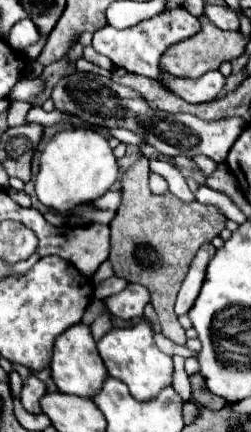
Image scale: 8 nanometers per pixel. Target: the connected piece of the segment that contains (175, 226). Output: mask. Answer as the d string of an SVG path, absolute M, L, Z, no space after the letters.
M142 156L134 166L130 166L124 176L122 176L122 204L116 210L114 220L110 222L110 264L114 268L116 276L124 276L130 282L138 282L142 284L148 292L150 292L150 302L158 314L158 320L162 324L162 334L170 340L174 340L176 344L186 344L186 330L180 326L178 316L174 312L174 302L176 302L176 294L180 290L182 278L186 276L186 270L192 262L192 258L196 256L196 252L200 250L200 246L210 244L224 228L226 218L214 210L212 206L204 206L200 202L190 202L190 204L182 204L174 194L162 194L156 196L150 192L148 188L148 168L146 168L146 158Z

